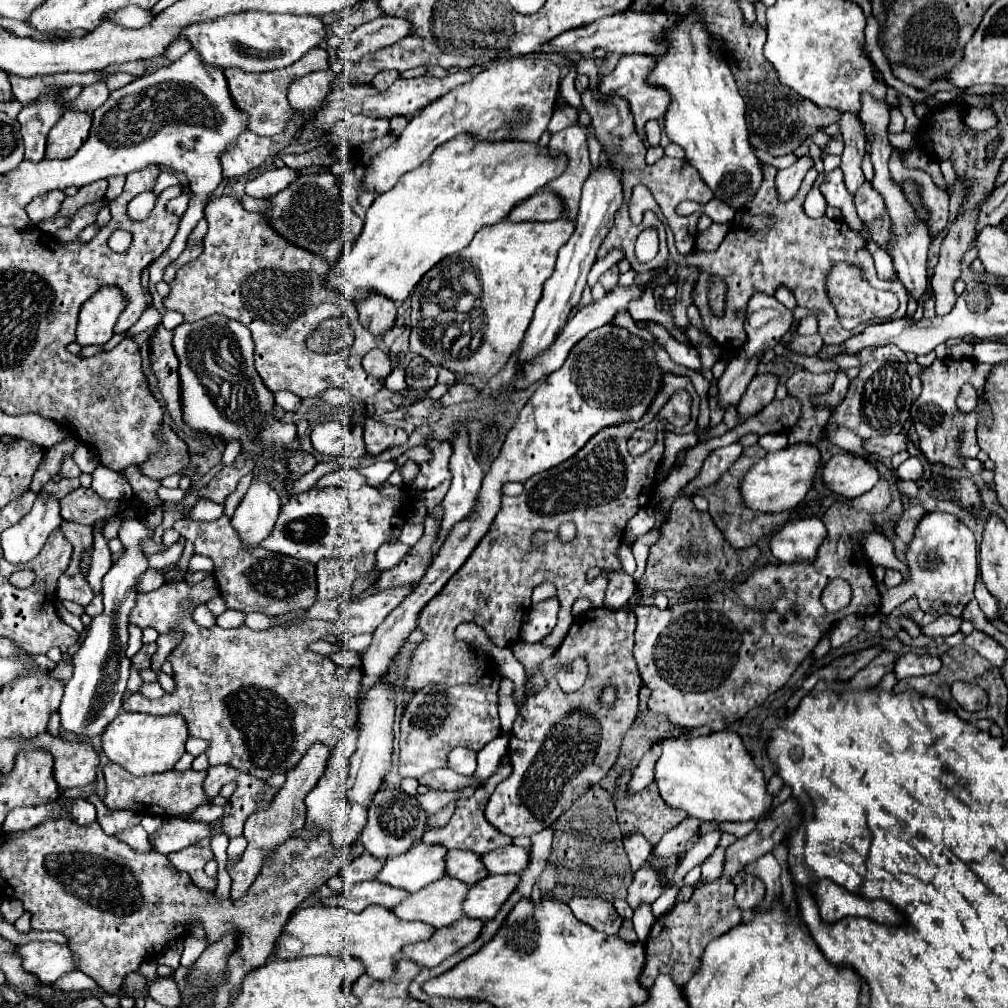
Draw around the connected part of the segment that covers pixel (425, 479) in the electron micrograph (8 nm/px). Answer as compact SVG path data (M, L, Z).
M427 441L427 447L433 451L433 461L423 463L419 475L415 477L413 489L407 491L409 501L415 499L415 495L423 489L431 489L437 487L439 483L443 483L445 479L451 479L451 471L449 471L449 459L453 455L449 443L435 443L435 441Z

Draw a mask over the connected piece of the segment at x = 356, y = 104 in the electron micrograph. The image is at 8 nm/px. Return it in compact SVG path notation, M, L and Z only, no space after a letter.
M457 71L457 73L451 73L443 79L437 79L433 75L421 75L421 77L415 77L415 79L403 79L399 77L387 91L375 91L375 89L367 89L367 87L351 87L345 91L345 97L343 101L347 103L349 109L357 109L359 113L367 115L367 117L377 117L377 119L383 119L383 117L395 117L395 115L415 115L417 111L421 111L423 107L427 107L429 103L433 103L435 99L443 97L445 93L449 93L451 89L463 85L465 81L469 81L471 75L467 71Z

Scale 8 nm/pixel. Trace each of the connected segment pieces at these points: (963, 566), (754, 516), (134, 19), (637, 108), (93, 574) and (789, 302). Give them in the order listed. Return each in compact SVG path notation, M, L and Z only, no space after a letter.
M929 511L917 525L911 543L907 545L907 577L897 587L883 589L881 611L889 615L895 607L911 597L917 597L923 613L933 617L953 615L959 617L967 603L973 599L973 585L978 577L977 542L971 529L951 513Z
M757 445L751 451L745 451L729 469L727 473L723 473L713 485L699 489L699 495L703 495L709 501L709 515L713 519L713 523L719 527L719 531L723 533L723 537L731 543L731 547L735 549L745 549L751 547L753 543L757 543L763 537L769 537L779 525L787 523L791 519L791 513L779 513L779 515L763 515L761 511L751 511L747 507L743 507L743 501L739 499L737 487L739 487L739 479L743 479L743 475L751 469L753 461L759 461L765 455L763 449L759 449Z
M125 7L123 11L117 11L111 21L117 23L117 25L123 25L123 27L129 27L129 29L139 29L139 27L145 27L147 23L151 23L153 15L151 11L143 11L141 7Z
M623 55L619 59L617 67L613 69L613 73L605 75L597 85L597 89L605 95L619 95L619 97L627 99L639 135L645 135L645 123L649 119L657 119L657 121L663 119L663 111L667 109L667 103L669 103L665 91L661 91L657 87L647 87L647 83L645 83L647 71L651 71L651 63L655 63L655 57L651 57L651 55Z
M97 523L95 525L95 541L93 541L93 561L91 561L91 571L87 575L87 581L93 589L93 593L101 593L101 579L105 575L105 571L111 567L113 559L111 559L111 551L105 543L105 539L101 537L101 529L105 523Z
M779 287L779 291L775 293L775 299L777 299L781 305L785 305L787 309L791 309L791 311L793 311L795 305L797 305L797 303L795 303L795 297L793 297L791 291L787 291L785 287Z

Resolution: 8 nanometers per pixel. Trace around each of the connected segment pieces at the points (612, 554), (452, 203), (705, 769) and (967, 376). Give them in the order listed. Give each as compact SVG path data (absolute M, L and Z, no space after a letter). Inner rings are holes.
M671 373L663 375L663 387L641 421L599 431L599 435L595 435L575 457L527 479L523 483L525 487L521 495L501 497L501 509L487 535L479 541L465 565L447 581L441 593L435 595L435 599L431 599L417 617L417 629L423 631L425 637L413 649L413 665L407 667L401 685L405 689L405 707L413 695L427 685L477 683L483 675L493 675L493 663L487 663L491 657L473 647L473 643L455 641L455 627L469 621L487 629L489 639L497 647L511 645L519 639L521 617L531 605L531 589L541 581L553 581L559 591L559 623L543 641L555 647L555 651L573 623L571 607L579 597L589 599L593 607L603 607L609 573L621 571L617 551L625 533L625 525L641 507L649 503L655 489L657 467L663 459L663 441L657 441L655 447L637 457L629 455L627 441L637 429L650 423L670 396L680 390L678 379L681 377ZM567 521L575 523L577 527L577 537L571 543L553 539L541 545L539 551L527 551L527 539L531 539L533 533L555 533L559 525Z
M457 135L451 139L451 143L437 147L421 167L403 175L389 191L373 201L373 205L367 209L361 235L355 239L349 251L341 251L335 265L327 271L327 289L341 293L353 303L361 301L365 291L379 293L391 301L405 301L431 267L435 267L447 255L465 249L481 227L503 221L517 203L535 195L551 179L559 177L565 167L567 159L561 155L549 157L547 151L537 155L537 145L531 143L487 143L481 139L471 139L471 135Z
M723 729L707 737L687 737L687 735L669 735L663 741L661 757L655 765L655 783L663 801L671 807L679 807L697 817L699 821L763 821L773 805L773 795L767 793L767 781L763 771L753 763L743 739L731 731Z
M945 357L941 361L939 359L933 361L933 365L929 365L927 369L921 371L923 393L917 401L917 405L911 409L911 417L913 417L917 437L919 437L919 449L929 463L963 467L959 453L963 457L977 457L979 445L977 445L977 439L975 439L975 427L977 427L979 413L977 411L973 411L969 415L959 413L957 405L955 405L955 399L957 399L963 383L971 383L981 393L981 387L987 381L987 371L989 369L991 369L991 365L977 363L975 359L953 361L953 359Z

